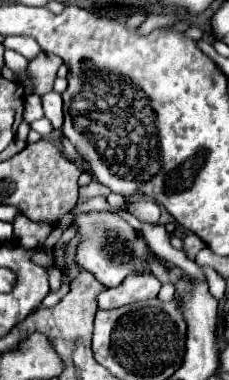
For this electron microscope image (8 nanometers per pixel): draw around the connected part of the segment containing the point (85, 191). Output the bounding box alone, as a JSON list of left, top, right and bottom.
[80,181,110,201]

